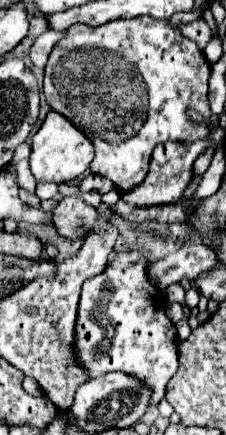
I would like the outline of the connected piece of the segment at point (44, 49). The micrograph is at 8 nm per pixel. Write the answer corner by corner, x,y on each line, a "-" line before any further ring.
47,29
43,35
39,35
39,37
35,39
33,47
31,47
31,53
29,53
31,65
43,69
45,63
47,63
49,53
51,53
51,49
53,49
53,45
55,45
61,37
63,37
61,31
51,31
51,29

